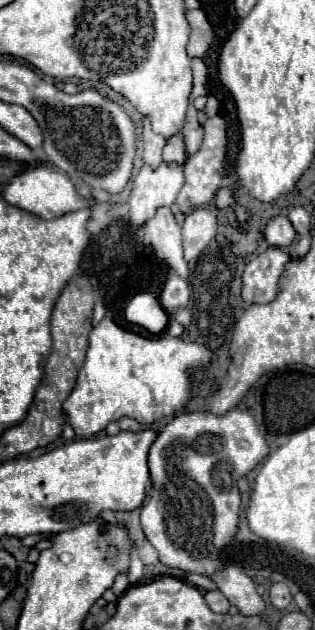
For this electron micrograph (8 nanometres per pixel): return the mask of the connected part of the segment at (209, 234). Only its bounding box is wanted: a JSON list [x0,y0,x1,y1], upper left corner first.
[183,208,217,262]

